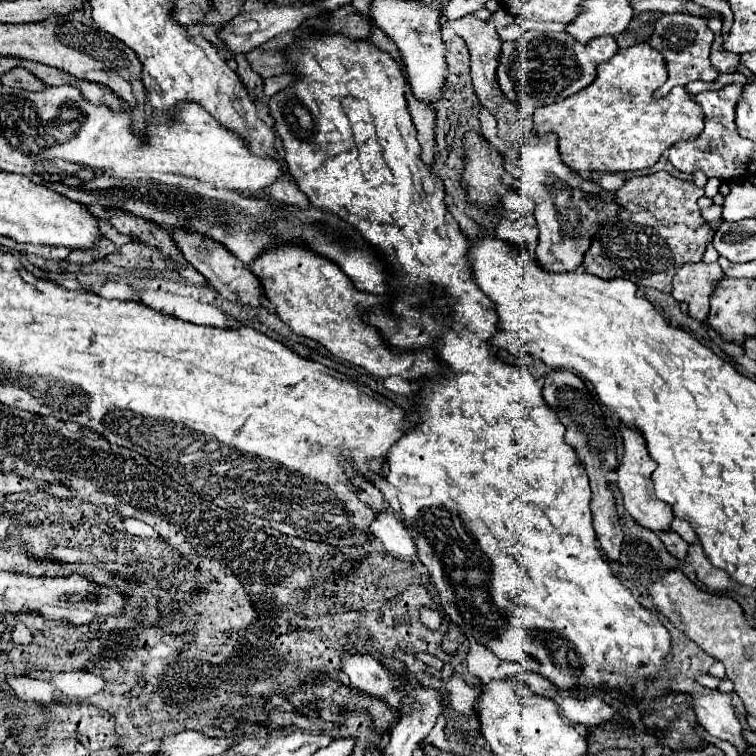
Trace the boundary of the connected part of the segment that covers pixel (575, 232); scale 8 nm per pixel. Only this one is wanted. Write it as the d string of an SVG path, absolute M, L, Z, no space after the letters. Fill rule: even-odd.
M531 131L523 139L519 191L535 203L535 219L539 227L539 245L535 251L537 261L543 269L555 273L579 269L595 233L599 231L599 225L615 219L623 209L615 201L615 193L601 189L601 185L591 179L583 179L561 161L557 135L553 133L539 137Z

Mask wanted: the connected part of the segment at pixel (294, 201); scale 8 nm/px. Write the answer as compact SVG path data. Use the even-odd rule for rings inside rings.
M287 177L279 179L277 183L273 183L273 187L269 187L269 195L273 199L289 203L289 205L299 205L299 207L307 207L309 205L309 199L305 197L305 193L301 193L299 187L293 181L289 181Z

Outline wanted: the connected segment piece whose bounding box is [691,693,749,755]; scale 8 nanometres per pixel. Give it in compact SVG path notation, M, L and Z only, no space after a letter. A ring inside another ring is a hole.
M691 693L691 695L697 721L701 723L701 727L709 735L721 741L729 741L739 751L739 755L743 755L749 743L743 737L743 725L735 715L731 695L725 693Z

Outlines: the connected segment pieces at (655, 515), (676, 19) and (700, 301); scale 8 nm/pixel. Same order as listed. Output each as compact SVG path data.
M621 425L621 435L623 435L623 443L625 443L625 455L623 455L621 465L617 467L617 473L619 473L617 487L619 487L621 493L623 493L623 505L625 505L627 513L629 513L641 527L645 527L645 529L649 529L649 531L655 531L655 533L669 531L669 529L671 529L671 523L673 523L673 519L675 519L673 507L669 507L669 503L665 503L665 501L655 499L655 497L653 497L653 491L651 491L651 489L653 489L651 473L655 471L657 463L649 457L645 439L641 437L639 431L633 431L633 429Z
M673 13L673 15L663 15L655 23L655 33L649 39L653 47L657 47L665 59L667 59L667 71L669 71L669 81L659 89L659 95L669 93L675 85L687 85L695 79L701 81L715 81L719 77L719 71L711 65L709 53L711 53L711 43L713 43L713 33L707 27L705 17L693 17L685 13Z
M685 263L673 277L672 296L677 301L689 303L689 315L706 321L710 310L710 296L717 279L723 277L719 263Z

